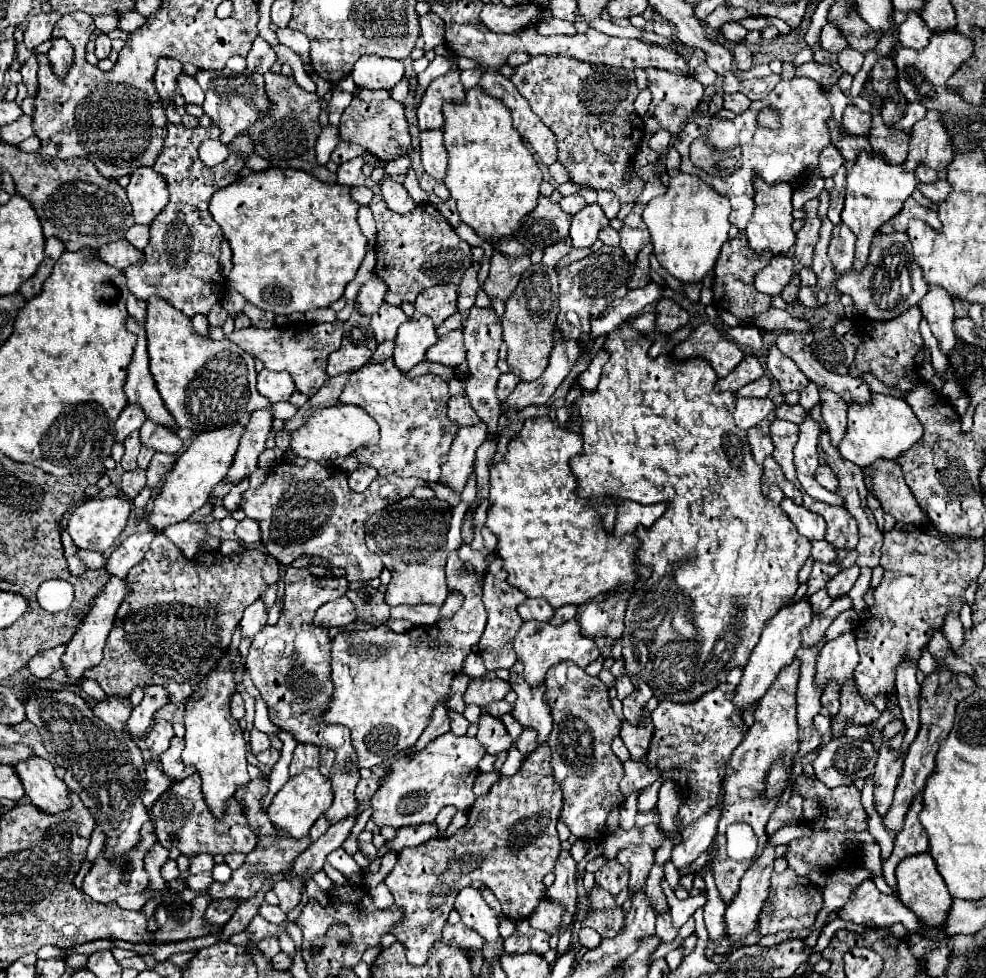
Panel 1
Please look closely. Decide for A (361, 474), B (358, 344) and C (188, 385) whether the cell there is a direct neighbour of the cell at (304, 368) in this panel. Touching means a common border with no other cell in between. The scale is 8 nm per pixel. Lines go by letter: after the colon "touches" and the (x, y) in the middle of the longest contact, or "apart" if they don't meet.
A: apart
B: touches (335, 349)
C: touches (241, 347)

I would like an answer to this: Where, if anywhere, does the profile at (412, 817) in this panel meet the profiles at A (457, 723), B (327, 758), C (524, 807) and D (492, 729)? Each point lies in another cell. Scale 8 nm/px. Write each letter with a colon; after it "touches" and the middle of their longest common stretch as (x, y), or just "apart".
A: touches (456, 735)
B: apart
C: touches (472, 804)
D: touches (480, 745)

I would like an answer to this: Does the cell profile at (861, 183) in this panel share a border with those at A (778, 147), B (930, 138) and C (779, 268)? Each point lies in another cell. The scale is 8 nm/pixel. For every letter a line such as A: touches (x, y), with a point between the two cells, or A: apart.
A: apart
B: touches (906, 170)
C: apart

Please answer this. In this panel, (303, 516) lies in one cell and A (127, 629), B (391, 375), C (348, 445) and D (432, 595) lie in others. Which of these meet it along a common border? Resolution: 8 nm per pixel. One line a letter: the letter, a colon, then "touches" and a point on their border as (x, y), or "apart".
A: touches (275, 558)
B: touches (404, 477)
C: touches (318, 461)
D: touches (366, 522)

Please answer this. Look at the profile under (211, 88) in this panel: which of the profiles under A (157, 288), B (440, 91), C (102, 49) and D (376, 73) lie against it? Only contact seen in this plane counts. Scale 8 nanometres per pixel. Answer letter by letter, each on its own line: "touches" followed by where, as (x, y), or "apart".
A: touches (236, 135)
B: apart
C: apart
D: apart

